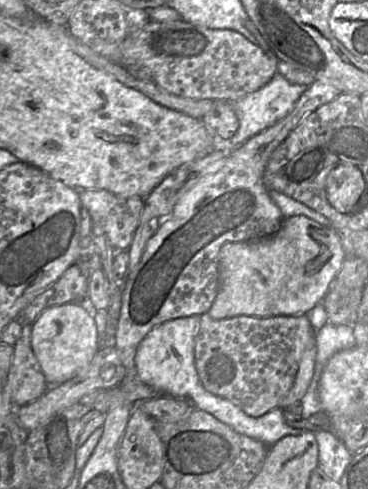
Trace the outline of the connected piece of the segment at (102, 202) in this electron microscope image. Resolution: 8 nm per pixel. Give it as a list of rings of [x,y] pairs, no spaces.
[[[81,190],[79,193],[79,199],[81,207],[85,208],[90,214],[92,221],[92,235],[105,234],[114,249],[127,250],[140,222],[140,218],[143,212],[144,198],[122,198],[105,190]]]

